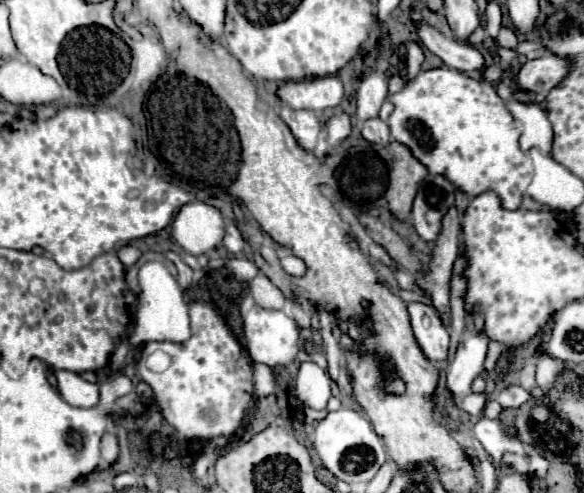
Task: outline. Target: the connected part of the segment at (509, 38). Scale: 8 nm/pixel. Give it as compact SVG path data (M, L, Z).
M501 28L499 36L497 36L497 42L499 42L499 46L503 46L503 48L517 46L517 38L515 38L515 34L513 34L509 28Z

